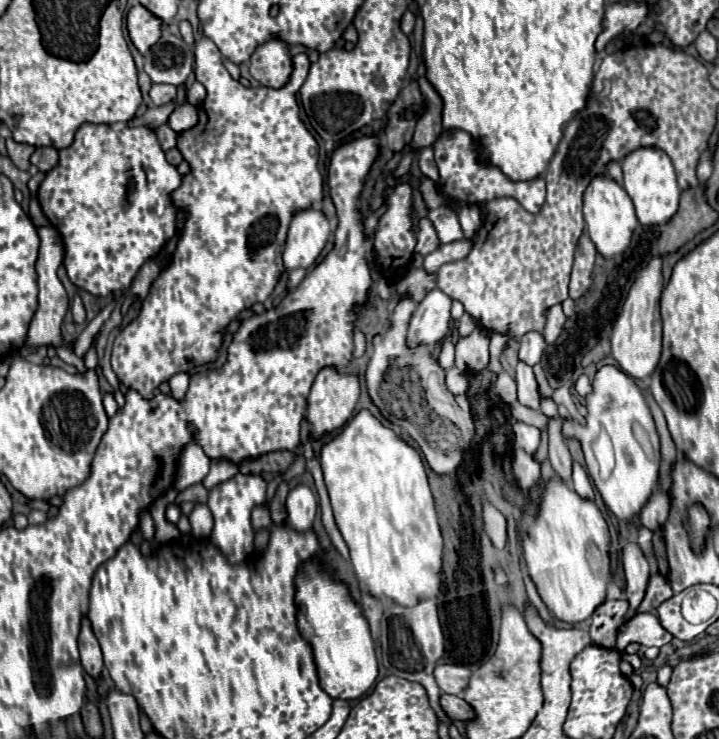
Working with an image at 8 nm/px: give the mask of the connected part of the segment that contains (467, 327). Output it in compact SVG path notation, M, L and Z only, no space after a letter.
M467 312L463 314L461 319L459 320L458 325L458 334L459 337L465 337L465 335L469 335L471 331L476 327L475 320L471 315L469 315Z

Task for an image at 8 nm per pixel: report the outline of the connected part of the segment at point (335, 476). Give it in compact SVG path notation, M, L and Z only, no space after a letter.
M361 409L343 427L343 431L333 435L321 447L319 461L337 527L343 531L343 539L349 545L351 563L363 589L379 599L391 599L403 607L413 607L419 599L437 597L443 539L419 451L397 437L395 431L385 427L371 411Z

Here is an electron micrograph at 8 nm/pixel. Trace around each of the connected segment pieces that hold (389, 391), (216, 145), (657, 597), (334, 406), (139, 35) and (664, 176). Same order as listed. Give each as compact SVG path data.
M403 293L389 315L389 325L385 333L373 337L373 357L369 361L365 379L373 403L381 409L383 417L397 423L405 433L409 433L421 453L425 455L429 467L439 473L451 473L463 459L463 453L469 449L469 443L475 437L475 425L469 411L463 411L451 391L445 385L445 369L433 359L433 353L427 345L415 349L407 347L407 325L415 311L415 301L411 295Z
M211 39L195 43L195 75L197 81L205 85L207 97L199 105L197 125L177 133L177 148L166 152L166 159L172 165L177 166L185 159L191 167L191 171L183 175L181 185L171 193L175 209L185 211L185 223L177 241L177 257L173 253L169 267L161 269L141 305L139 317L117 335L111 355L111 365L119 381L141 397L153 399L163 381L217 359L225 327L241 311L265 301L277 285L277 279L283 273L283 259L279 261L279 253L283 255L287 229L295 209L299 213L321 203L323 177L317 169L317 141L299 119L295 97L307 73L307 55L295 55L293 71L285 87L245 87L223 67L221 53Z
M653 573L651 579L649 579L649 585L647 585L647 593L641 601L641 605L637 607L637 611L655 611L665 599L673 597L673 591L671 591L671 585L667 583L667 579L661 575L661 573Z
M323 367L319 371L319 375L315 377L315 383L311 387L311 395L309 395L309 407L307 407L307 421L313 427L311 437L319 439L323 433L339 429L341 425L347 423L347 419L351 417L355 403L359 399L359 375L357 371L351 373L339 373L337 367Z
M135 5L131 7L129 15L127 15L127 29L129 29L129 37L135 43L135 47L145 53L151 45L155 45L161 37L161 29L163 29L163 21L159 17L155 17L149 9L145 9L143 5Z
M639 147L621 161L621 167L623 167L623 187L635 205L637 219L641 225L659 225L675 215L679 207L681 189L677 185L673 163L663 149Z

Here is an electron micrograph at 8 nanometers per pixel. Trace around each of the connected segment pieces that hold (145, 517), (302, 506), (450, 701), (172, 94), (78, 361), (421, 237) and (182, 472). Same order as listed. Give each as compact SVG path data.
M143 511L143 513L139 515L139 529L141 529L141 533L143 533L143 537L145 537L147 541L153 541L155 525L153 525L153 519L151 519L149 511Z
M297 485L286 497L285 511L287 511L285 525L299 533L309 531L317 511L317 497L307 485Z
M443 693L441 695L441 709L447 713L447 717L451 721L463 721L463 723L467 723L467 721L471 721L475 717L473 707L467 705L467 701L457 697L457 695Z
M153 85L149 91L153 105L165 105L177 97L177 87L175 85Z
M59 347L56 352L59 358L65 363L75 365L78 372L83 373L86 371L83 359L79 358L71 349Z
M427 217L417 221L417 225L415 225L415 239L417 239L415 251L421 253L421 255L429 255L441 245L441 241L437 237L437 231L435 231L433 223Z
M195 439L189 441L179 453L179 461L177 461L177 481L175 481L177 491L201 483L209 473L209 461L211 459L205 455L201 445Z

